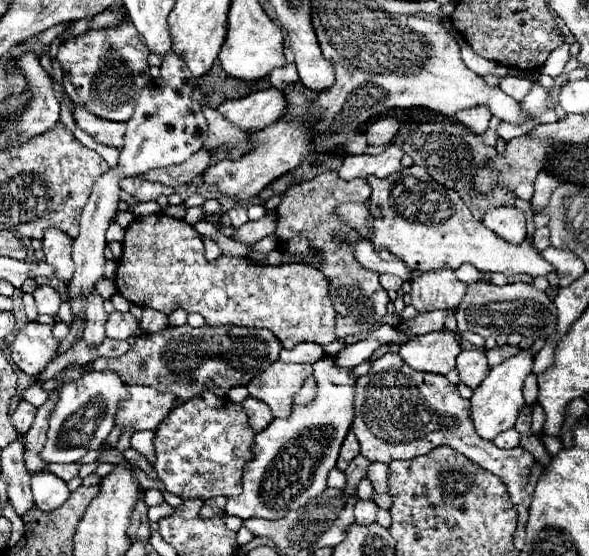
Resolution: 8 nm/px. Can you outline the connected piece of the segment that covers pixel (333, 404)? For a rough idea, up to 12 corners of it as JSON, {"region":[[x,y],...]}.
{"region":[[352,368],[254,436],[226,514],[276,520],[326,490],[354,420]]}

